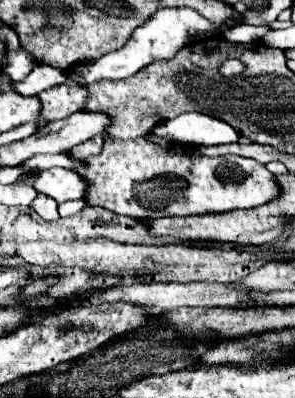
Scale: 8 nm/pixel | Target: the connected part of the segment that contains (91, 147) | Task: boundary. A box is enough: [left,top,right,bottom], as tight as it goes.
[68,136,102,158]

